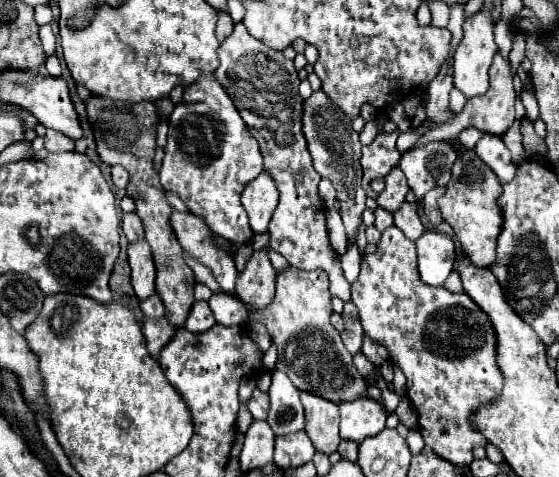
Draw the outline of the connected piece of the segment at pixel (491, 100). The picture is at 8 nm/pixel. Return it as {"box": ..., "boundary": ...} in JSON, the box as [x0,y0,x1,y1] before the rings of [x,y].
{"box":[414,54,516,148],"boundary":[[[496,54],[494,60],[492,60],[492,66],[490,66],[490,88],[488,88],[488,92],[486,92],[484,96],[470,98],[470,100],[466,102],[464,110],[462,110],[456,118],[452,118],[452,120],[450,120],[448,124],[444,124],[444,126],[438,126],[438,128],[426,132],[426,134],[420,138],[420,142],[414,144],[414,148],[416,148],[416,146],[426,146],[426,142],[448,140],[448,138],[452,138],[452,136],[458,136],[458,134],[460,134],[464,128],[468,128],[468,126],[474,126],[474,128],[478,128],[478,130],[482,130],[482,132],[486,132],[486,134],[504,134],[504,132],[512,126],[512,122],[516,120],[516,118],[514,118],[514,102],[516,102],[516,90],[514,90],[514,84],[512,84],[510,64],[508,64],[508,60],[504,60],[500,54]]]}

